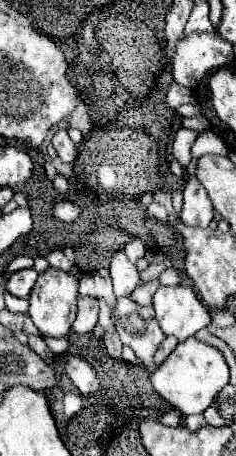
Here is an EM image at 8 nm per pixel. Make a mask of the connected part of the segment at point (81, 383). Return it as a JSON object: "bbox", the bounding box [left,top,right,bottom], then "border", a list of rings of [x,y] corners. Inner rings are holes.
{"bbox":[65,355,99,395],"border":[[[67,355],[65,359],[65,373],[71,377],[73,385],[83,393],[83,395],[91,395],[95,391],[99,391],[99,381],[97,375],[93,371],[93,367],[79,355]]]}

